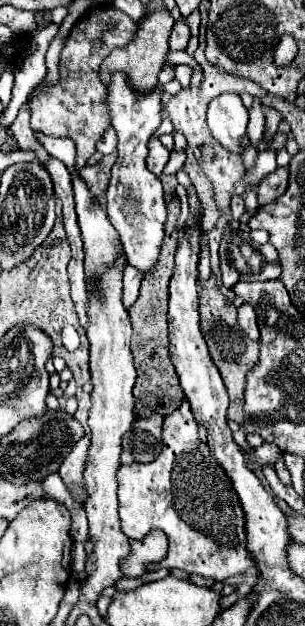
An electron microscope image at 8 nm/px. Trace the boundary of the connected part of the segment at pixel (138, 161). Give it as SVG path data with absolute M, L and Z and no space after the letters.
M112 74L112 82L108 86L108 110L112 116L112 128L118 132L118 160L112 166L112 176L106 190L106 214L120 234L126 262L142 274L150 274L158 262L166 220L162 182L146 168L146 144L162 122L160 96L162 86L142 94L128 86L128 78L124 74Z

